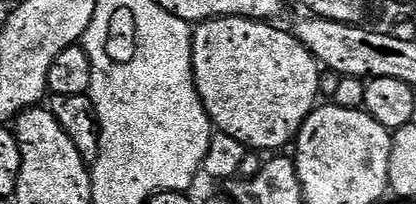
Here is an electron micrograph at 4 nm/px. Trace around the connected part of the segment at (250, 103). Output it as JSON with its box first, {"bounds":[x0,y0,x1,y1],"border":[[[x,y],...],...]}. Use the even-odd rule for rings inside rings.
{"bounds":[192,17,321,151],"border":[[[212,17],[208,21],[199,22],[192,30],[192,74],[196,80],[196,90],[202,99],[204,109],[208,116],[212,118],[213,126],[219,132],[230,135],[238,139],[238,143],[248,146],[249,150],[272,149],[268,151],[280,151],[284,144],[291,142],[300,128],[304,126],[304,121],[317,108],[320,97],[320,75],[321,66],[318,64],[312,52],[300,42],[291,32],[284,29],[275,29],[275,24],[266,21],[252,21],[249,17]]]}

